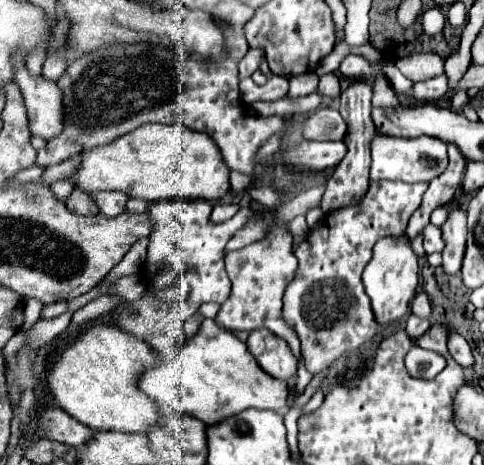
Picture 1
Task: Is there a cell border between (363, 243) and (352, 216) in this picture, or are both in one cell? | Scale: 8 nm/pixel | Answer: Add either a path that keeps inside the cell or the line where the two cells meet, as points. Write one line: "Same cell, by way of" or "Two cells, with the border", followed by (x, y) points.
Same cell, by way of (355, 228)

